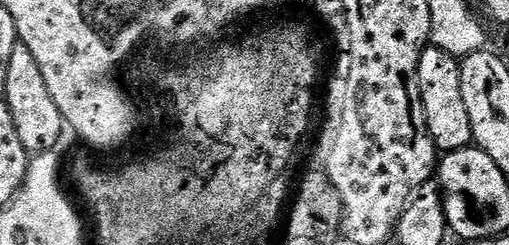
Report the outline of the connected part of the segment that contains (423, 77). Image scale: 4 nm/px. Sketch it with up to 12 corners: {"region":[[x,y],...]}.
{"region":[[424,48],[418,93],[440,153],[473,146],[461,60]]}

